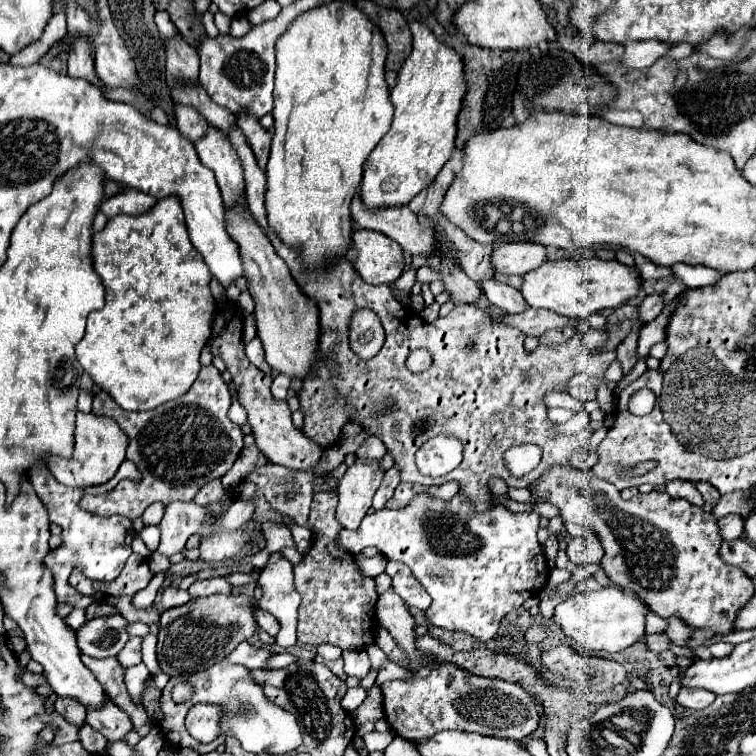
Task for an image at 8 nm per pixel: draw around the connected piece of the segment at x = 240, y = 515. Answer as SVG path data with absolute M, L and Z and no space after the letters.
M236 499L234 507L230 507L230 511L224 513L222 525L226 529L238 529L246 521L250 521L252 515L254 515L254 501L252 499Z

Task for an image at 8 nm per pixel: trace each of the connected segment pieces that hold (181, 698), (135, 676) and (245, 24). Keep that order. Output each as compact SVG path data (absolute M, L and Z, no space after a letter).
M182 679L174 689L172 689L172 697L174 697L174 703L184 703L188 701L188 697L194 695L190 683L186 683L186 679Z
M144 663L126 669L126 687L128 687L130 697L138 705L142 705L142 691L146 689L146 679L148 677L150 677L150 673L148 673L148 669L146 669Z
M240 15L240 19L234 19L234 23L232 23L232 27L230 27L230 35L232 35L232 37L242 37L242 35L246 35L250 29L252 29L252 23L250 23L244 15Z

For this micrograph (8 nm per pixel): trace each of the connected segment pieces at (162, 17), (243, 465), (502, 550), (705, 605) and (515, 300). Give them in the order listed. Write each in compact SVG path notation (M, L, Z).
M158 11L158 13L156 13L156 27L158 27L158 31L160 31L160 41L162 41L162 43L166 43L168 39L172 39L172 37L178 35L176 25L172 23L170 15L164 13L164 11Z
M256 445L244 447L242 453L240 453L240 457L238 457L238 461L234 463L234 467L222 477L224 489L230 491L230 489L232 489L234 485L238 485L256 465L264 465L264 463L266 463L266 457L258 451Z
M418 493L402 509L380 509L366 515L358 531L342 529L340 543L354 555L374 545L390 561L406 563L432 597L432 605L424 613L428 623L446 631L464 631L478 641L490 641L502 617L528 597L538 595L546 585L546 555L536 539L538 519L534 511L512 513L502 503L494 503L486 515L478 515L462 493L450 501Z
M550 467L550 471L546 471L546 475L542 475L542 479L534 483L534 487L528 487L528 491L532 493L532 497L558 507L564 523L578 523L594 529L604 547L600 565L608 579L622 589L640 595L650 611L664 619L678 615L690 627L712 629L720 635L728 635L734 631L734 619L738 617L738 611L752 599L754 585L742 569L726 565L718 557L722 537L712 513L706 513L702 507L692 505L686 499L674 499L668 493L660 491L650 491L646 495L640 493L630 501L624 501L612 483L608 483L606 479L598 479L592 471L582 471L578 467Z
M494 277L486 279L486 283L482 283L482 291L492 305L502 309L502 313L520 313L528 307L518 289L498 283Z

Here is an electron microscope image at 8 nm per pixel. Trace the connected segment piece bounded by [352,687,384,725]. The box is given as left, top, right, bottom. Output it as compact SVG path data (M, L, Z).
M372 687L370 695L366 697L366 701L352 713L352 719L356 725L362 725L368 719L380 719L384 715L382 711L382 695L378 687Z

